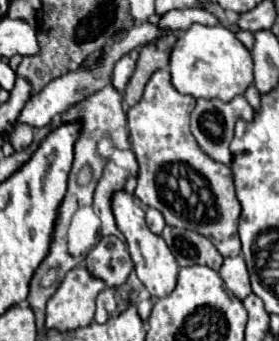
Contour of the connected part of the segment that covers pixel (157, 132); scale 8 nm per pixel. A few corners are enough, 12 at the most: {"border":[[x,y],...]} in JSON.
{"border":[[153,73],[127,111],[135,195],[241,253],[233,173],[189,131],[195,97]]}

